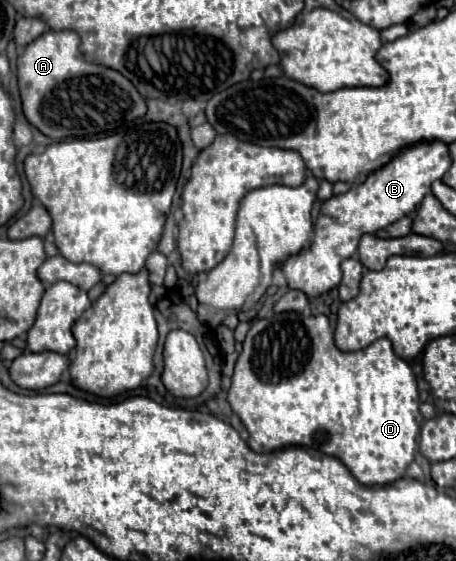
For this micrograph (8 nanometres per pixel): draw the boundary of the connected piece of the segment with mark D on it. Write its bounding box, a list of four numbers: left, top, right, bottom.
[229,312,421,486]

